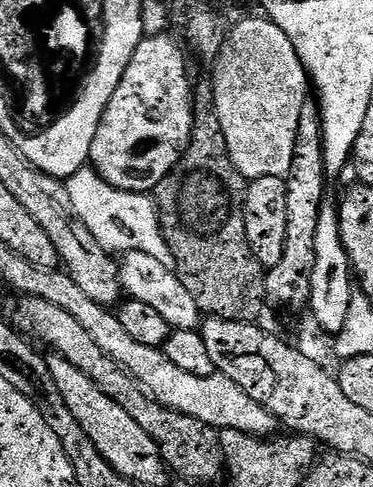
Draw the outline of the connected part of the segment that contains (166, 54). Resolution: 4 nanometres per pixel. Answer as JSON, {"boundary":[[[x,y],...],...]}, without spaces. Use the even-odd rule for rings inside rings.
{"boundary":[[[144,36],[133,59],[129,59],[129,67],[125,67],[121,87],[113,91],[113,99],[101,115],[89,165],[114,189],[150,194],[177,167],[186,151],[194,123],[193,77],[187,74],[188,54],[174,39]]]}

